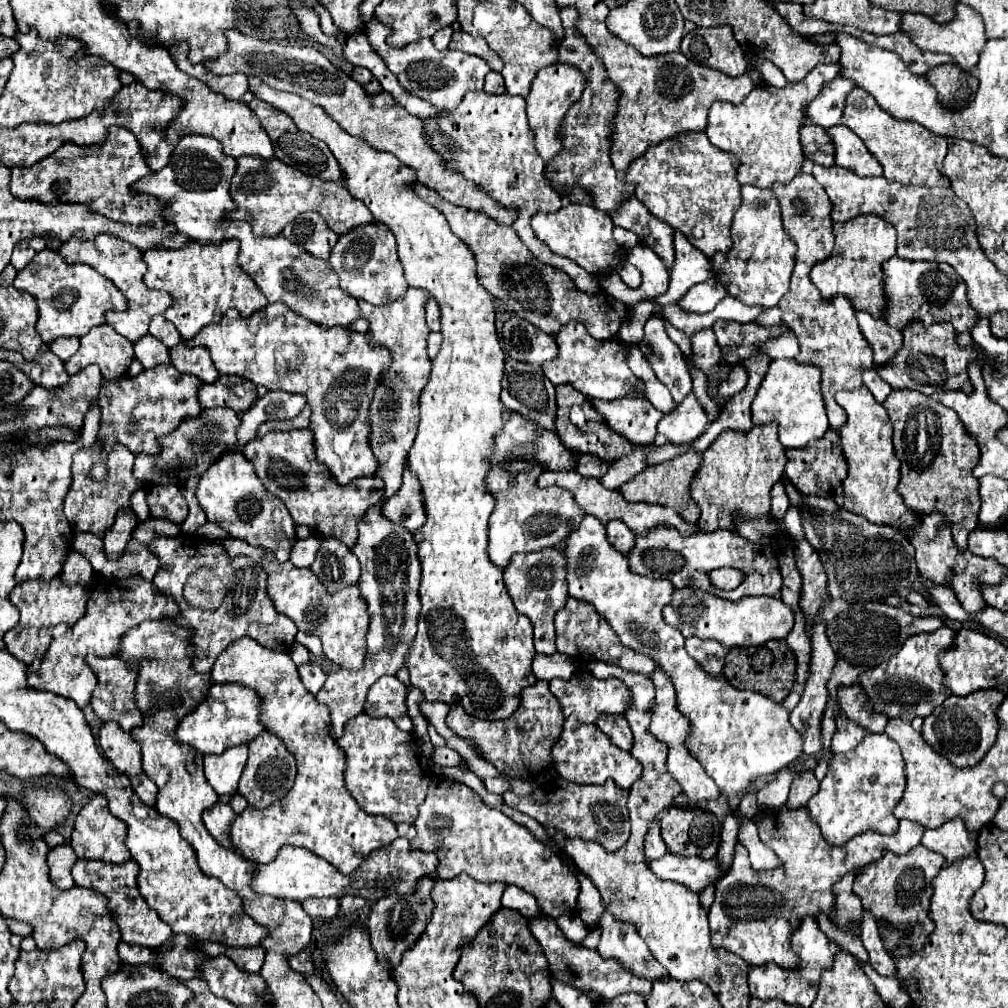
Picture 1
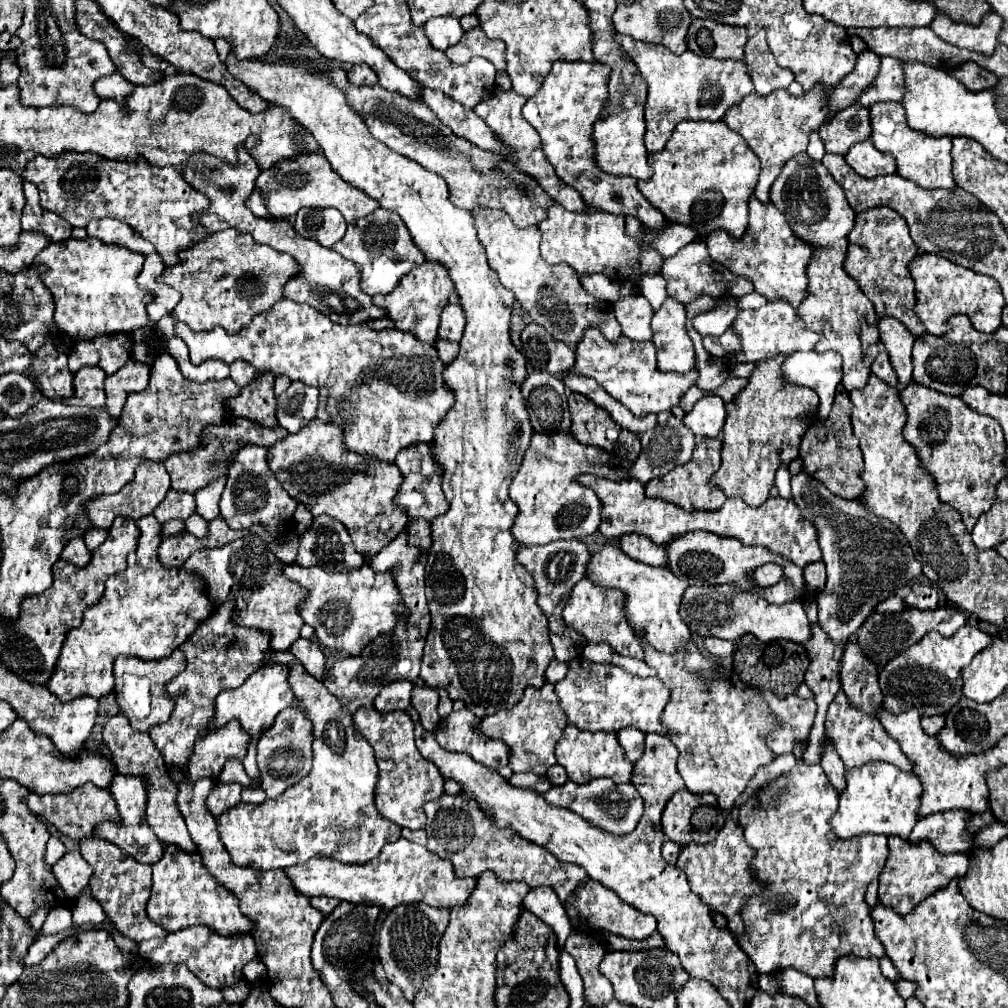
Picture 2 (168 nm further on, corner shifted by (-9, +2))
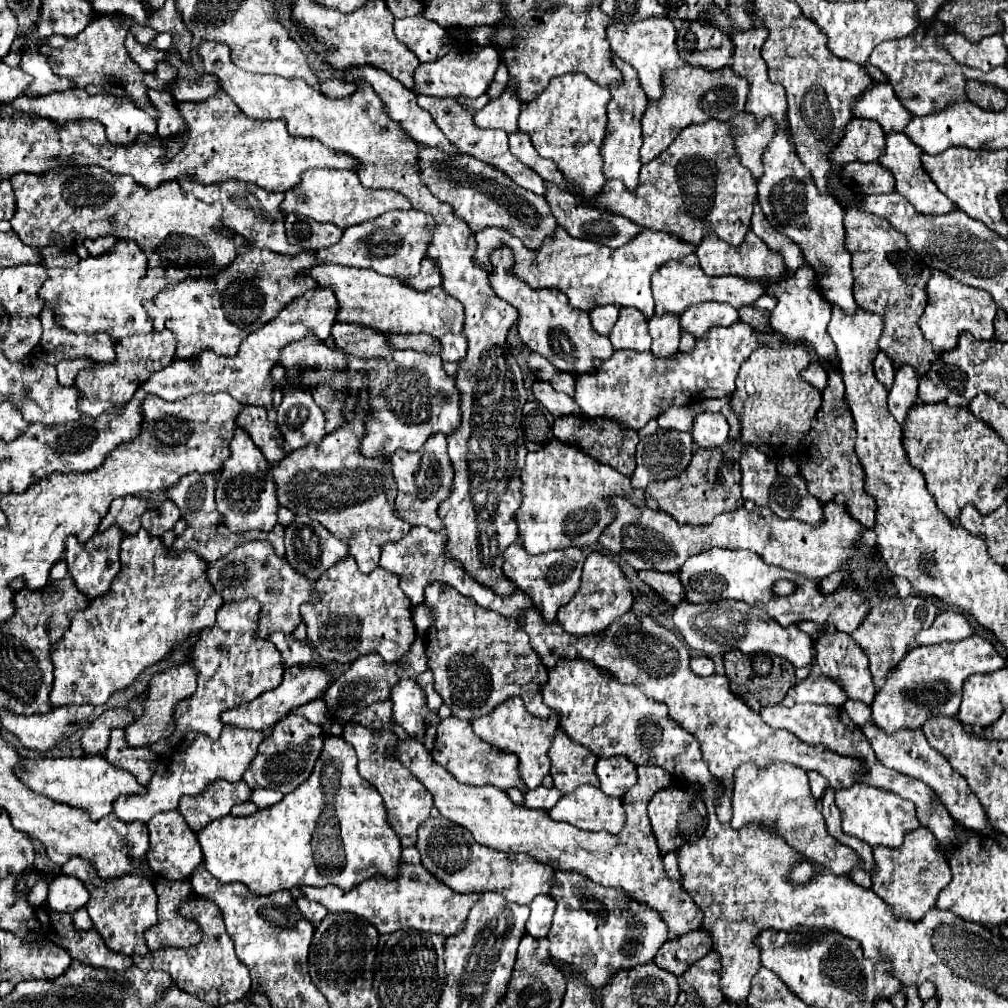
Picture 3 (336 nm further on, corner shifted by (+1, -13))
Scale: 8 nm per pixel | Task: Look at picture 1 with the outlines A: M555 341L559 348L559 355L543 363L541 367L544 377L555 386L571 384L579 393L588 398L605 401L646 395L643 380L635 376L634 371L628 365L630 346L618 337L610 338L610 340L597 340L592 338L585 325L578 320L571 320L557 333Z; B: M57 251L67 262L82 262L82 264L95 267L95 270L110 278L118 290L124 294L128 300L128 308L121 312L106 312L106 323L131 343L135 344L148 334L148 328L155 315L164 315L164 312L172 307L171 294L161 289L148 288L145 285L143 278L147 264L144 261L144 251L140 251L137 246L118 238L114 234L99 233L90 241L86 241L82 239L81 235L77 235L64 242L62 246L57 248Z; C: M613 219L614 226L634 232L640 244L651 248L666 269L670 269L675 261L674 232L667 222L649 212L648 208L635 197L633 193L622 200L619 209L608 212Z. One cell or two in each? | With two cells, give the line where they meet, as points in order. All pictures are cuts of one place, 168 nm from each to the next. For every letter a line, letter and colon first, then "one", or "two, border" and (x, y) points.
A: one
B: one
C: one

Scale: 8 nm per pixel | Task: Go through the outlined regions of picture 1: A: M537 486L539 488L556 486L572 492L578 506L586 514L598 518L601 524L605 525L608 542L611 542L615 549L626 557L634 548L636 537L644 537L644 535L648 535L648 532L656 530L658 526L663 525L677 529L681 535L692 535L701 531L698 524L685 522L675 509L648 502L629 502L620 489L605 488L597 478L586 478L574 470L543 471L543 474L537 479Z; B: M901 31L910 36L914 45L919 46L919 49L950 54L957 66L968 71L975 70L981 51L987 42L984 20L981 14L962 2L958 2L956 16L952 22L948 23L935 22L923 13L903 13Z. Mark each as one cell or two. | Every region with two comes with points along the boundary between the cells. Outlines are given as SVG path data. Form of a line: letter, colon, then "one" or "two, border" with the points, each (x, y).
A: two, border (605, 525), (612, 519), (619, 519), (636, 536)
B: one

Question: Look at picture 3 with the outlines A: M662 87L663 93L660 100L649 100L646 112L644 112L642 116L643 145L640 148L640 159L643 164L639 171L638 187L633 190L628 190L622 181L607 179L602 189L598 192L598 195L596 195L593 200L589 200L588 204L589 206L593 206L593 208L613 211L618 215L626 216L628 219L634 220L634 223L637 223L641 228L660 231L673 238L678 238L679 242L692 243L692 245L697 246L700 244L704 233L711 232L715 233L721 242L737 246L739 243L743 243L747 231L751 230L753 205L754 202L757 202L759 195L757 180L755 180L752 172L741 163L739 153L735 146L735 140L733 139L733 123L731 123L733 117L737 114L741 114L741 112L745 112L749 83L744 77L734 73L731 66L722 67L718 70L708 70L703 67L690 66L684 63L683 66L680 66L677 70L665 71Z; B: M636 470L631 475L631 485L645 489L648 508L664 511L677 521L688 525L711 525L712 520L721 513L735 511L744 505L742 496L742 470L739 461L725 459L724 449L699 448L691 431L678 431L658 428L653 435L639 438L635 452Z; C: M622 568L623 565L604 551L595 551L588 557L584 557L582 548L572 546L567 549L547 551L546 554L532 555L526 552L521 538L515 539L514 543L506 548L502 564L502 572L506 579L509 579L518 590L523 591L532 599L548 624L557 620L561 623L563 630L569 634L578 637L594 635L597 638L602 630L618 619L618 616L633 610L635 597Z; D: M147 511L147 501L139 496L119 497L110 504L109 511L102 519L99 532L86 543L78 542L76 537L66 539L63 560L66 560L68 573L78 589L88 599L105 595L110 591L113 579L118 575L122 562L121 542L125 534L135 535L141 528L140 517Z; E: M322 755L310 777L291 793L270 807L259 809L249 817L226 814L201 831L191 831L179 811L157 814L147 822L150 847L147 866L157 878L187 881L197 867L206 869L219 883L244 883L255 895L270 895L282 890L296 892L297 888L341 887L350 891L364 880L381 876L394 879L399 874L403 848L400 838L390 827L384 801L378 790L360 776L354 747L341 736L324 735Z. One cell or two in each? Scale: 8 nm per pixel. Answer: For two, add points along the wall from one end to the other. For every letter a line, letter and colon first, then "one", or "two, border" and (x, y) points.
A: two, border (730, 120), (707, 118), (702, 122), (688, 124), (666, 148), (643, 164)
B: two, border (698, 447), (692, 453), (687, 465), (678, 475), (651, 482), (644, 488)
C: two, border (585, 557), (577, 591), (557, 611), (557, 619)
D: two, border (99, 531), (112, 524), (116, 524), (124, 534)
E: two, border (197, 834), (197, 843), (202, 856), (201, 865)

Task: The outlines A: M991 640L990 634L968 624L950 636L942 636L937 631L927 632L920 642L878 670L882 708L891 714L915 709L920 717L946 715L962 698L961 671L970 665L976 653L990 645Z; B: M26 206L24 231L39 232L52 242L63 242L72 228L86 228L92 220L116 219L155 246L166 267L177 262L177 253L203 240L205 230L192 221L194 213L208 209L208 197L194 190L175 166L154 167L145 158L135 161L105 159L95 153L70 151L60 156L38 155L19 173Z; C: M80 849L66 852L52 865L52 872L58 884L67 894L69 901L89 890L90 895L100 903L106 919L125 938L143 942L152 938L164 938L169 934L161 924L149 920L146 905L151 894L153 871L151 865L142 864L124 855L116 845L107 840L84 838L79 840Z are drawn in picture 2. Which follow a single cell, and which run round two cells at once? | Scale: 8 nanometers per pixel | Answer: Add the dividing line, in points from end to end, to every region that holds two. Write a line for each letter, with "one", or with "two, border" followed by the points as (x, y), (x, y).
A: one
B: two, border (23, 183), (28, 181), (34, 186), (44, 209), (63, 217), (73, 226)
C: two, border (79, 850), (81, 857), (92, 869), (88, 881), (88, 889)

